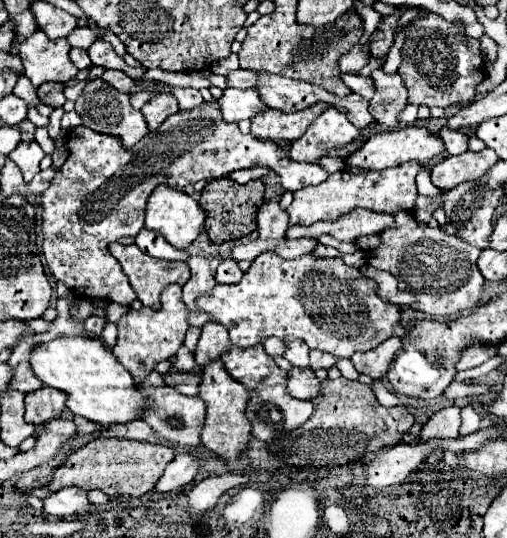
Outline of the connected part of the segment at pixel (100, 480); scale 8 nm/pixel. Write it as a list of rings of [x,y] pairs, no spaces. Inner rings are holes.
[[[98,437],[90,441],[88,445],[74,451],[64,465],[60,465],[48,483],[48,487],[40,487],[26,492],[28,495],[46,497],[48,491],[58,491],[70,485],[76,485],[80,489],[100,489],[106,495],[130,495],[140,497],[154,489],[156,481],[160,479],[164,467],[172,461],[172,449],[166,445],[154,445],[154,443],[142,443],[142,441],[130,441],[130,439],[108,439]]]

